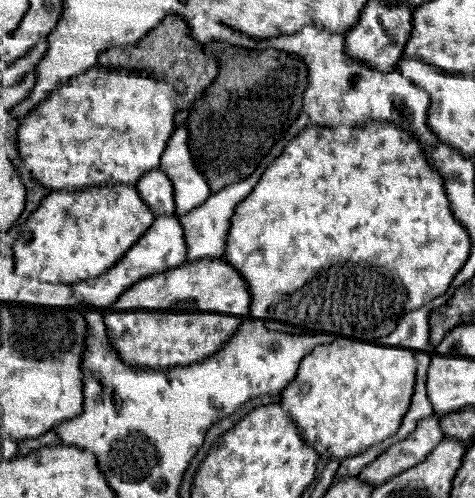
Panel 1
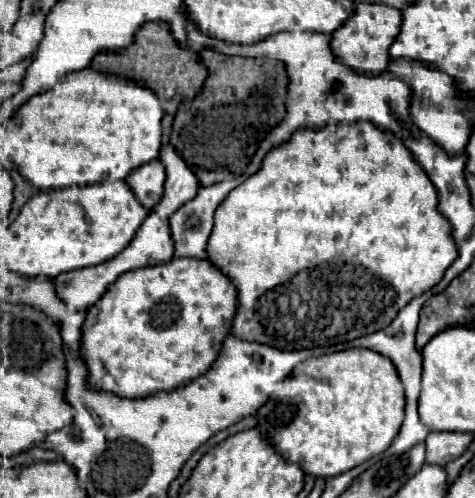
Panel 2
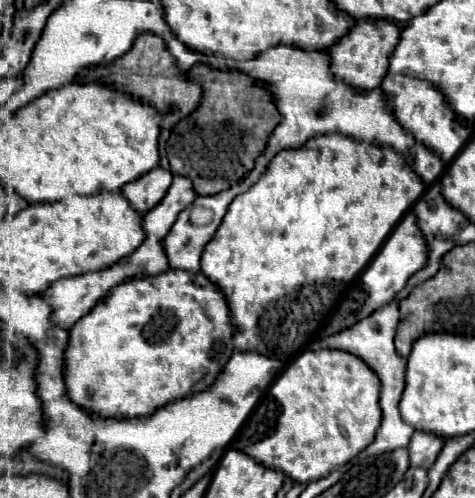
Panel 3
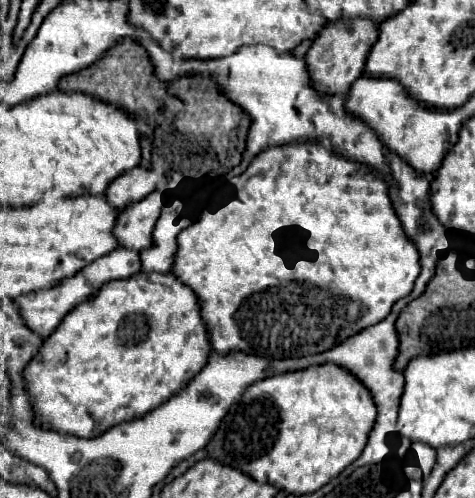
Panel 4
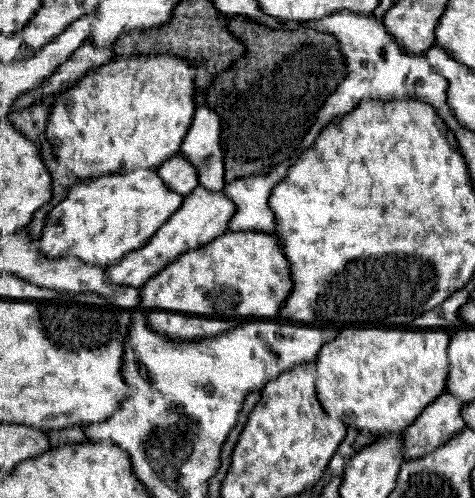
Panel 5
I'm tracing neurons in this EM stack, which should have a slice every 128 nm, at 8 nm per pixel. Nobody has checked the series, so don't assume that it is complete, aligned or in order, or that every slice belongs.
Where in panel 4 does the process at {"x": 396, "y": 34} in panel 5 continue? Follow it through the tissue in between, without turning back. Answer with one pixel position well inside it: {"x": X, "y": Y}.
{"x": 337, "y": 58}

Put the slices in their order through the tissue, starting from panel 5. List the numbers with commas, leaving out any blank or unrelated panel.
5, 1, 2, 3, 4

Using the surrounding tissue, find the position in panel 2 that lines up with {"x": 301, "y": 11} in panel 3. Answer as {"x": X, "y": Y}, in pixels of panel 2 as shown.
{"x": 292, "y": 5}

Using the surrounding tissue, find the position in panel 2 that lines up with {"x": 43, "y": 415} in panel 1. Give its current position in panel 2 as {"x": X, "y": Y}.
{"x": 42, "y": 425}

